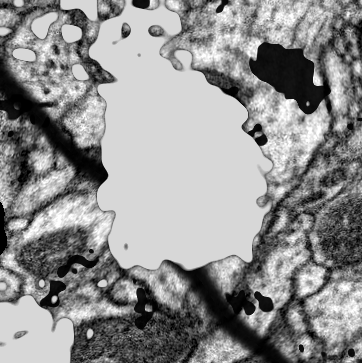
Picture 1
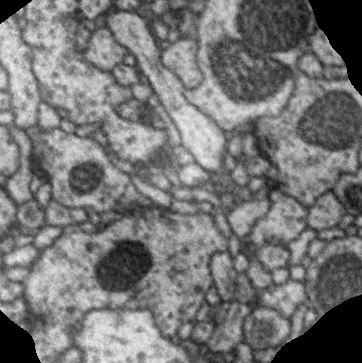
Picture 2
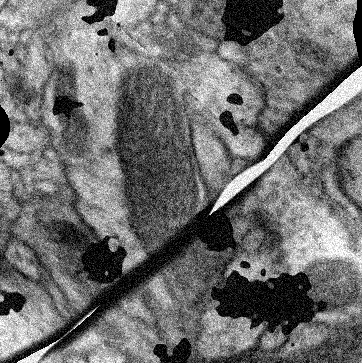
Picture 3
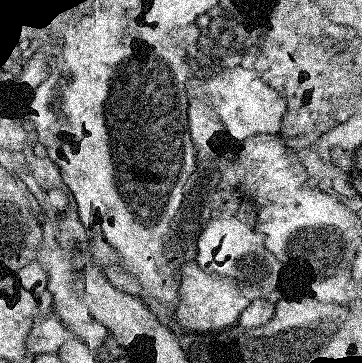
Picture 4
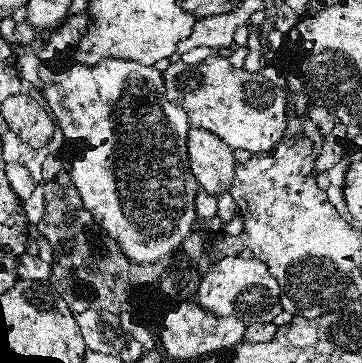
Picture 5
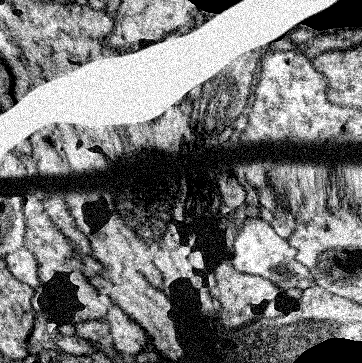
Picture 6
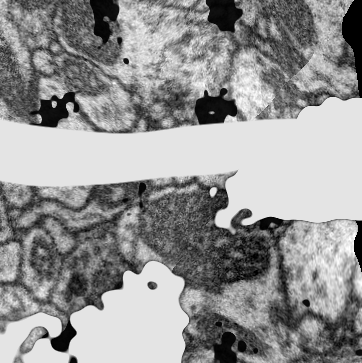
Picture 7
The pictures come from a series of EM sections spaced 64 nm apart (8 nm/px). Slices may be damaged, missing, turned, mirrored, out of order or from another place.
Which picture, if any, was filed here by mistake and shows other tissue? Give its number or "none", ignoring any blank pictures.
2

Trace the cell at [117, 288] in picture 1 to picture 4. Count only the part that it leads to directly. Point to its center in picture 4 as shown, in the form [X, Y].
[259, 314]

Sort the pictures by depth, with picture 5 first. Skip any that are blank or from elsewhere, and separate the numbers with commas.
5, 7, 3, 4, 6, 1

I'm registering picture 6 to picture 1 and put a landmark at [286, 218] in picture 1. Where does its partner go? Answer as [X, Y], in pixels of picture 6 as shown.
[52, 199]

